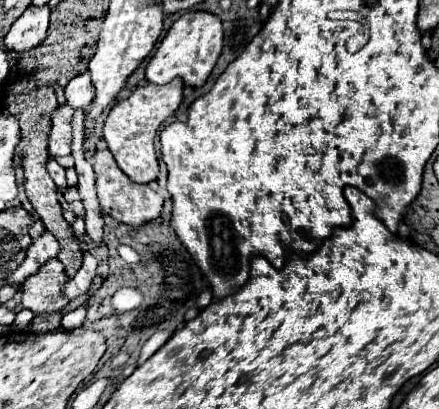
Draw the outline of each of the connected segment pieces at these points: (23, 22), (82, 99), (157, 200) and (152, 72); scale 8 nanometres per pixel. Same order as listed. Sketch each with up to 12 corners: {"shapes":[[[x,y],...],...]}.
{"shapes":[[[49,6],[27,8],[5,36],[5,48],[23,52],[47,36]],[[75,76],[65,86],[71,108],[87,108],[95,96],[91,76]],[[109,150],[93,170],[101,210],[129,226],[161,216],[163,198],[131,182]],[[209,12],[183,14],[147,64],[147,80],[199,88],[223,48]]]}

